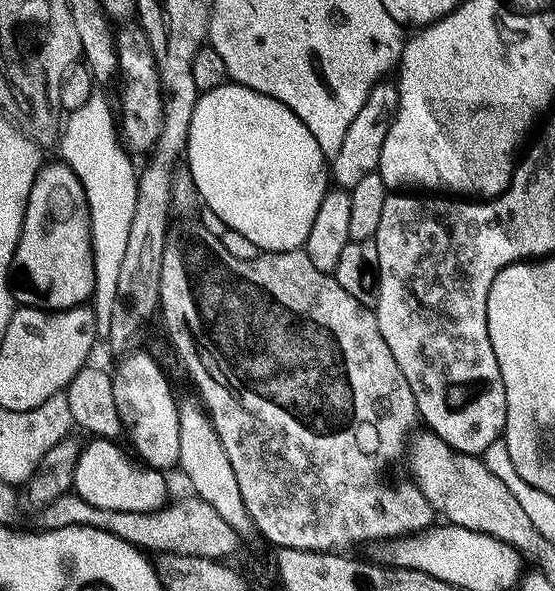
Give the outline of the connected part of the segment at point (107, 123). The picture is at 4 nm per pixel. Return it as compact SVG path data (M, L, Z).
M94 82L92 92L87 102L70 113L63 122L59 132L57 149L60 149L59 158L63 164L80 179L84 187L85 198L88 199L90 217L90 236L93 239L94 257L94 296L92 308L96 319L99 336L109 336L111 331L113 305L116 304L117 276L120 275L121 260L124 259L125 248L128 245L128 234L131 230L132 215L135 214L135 203L138 198L137 170L134 169L130 160L131 156L123 149L116 126L116 115L113 106L109 105L105 86Z

